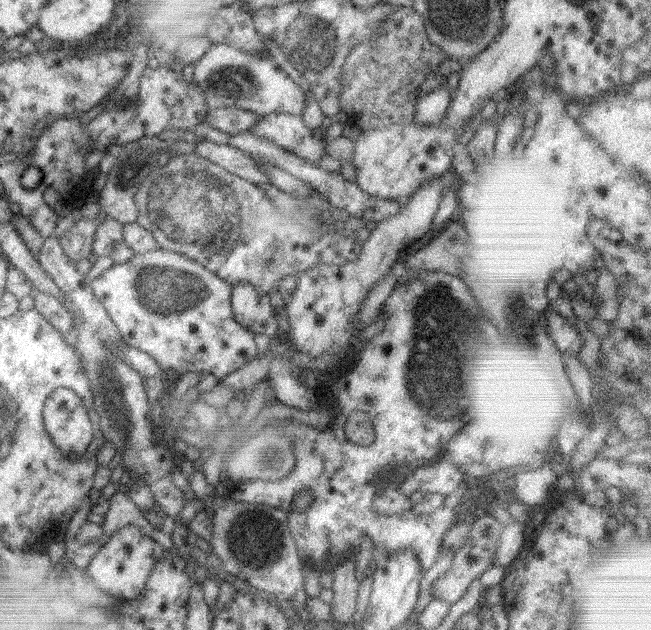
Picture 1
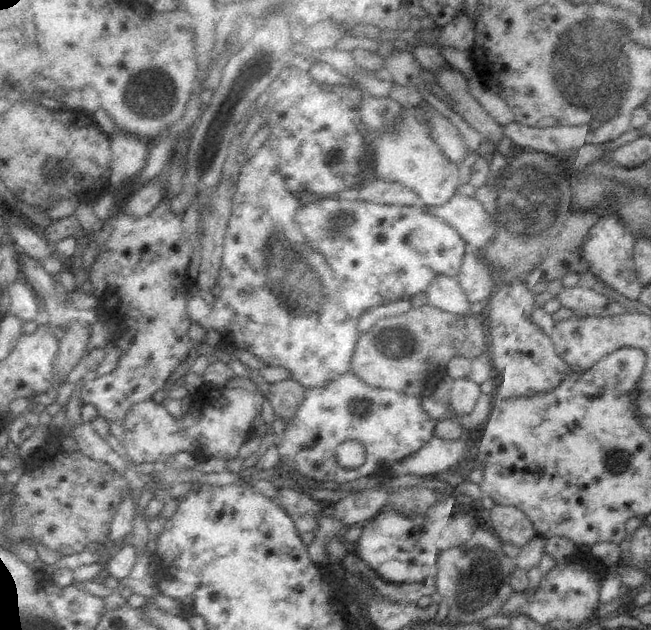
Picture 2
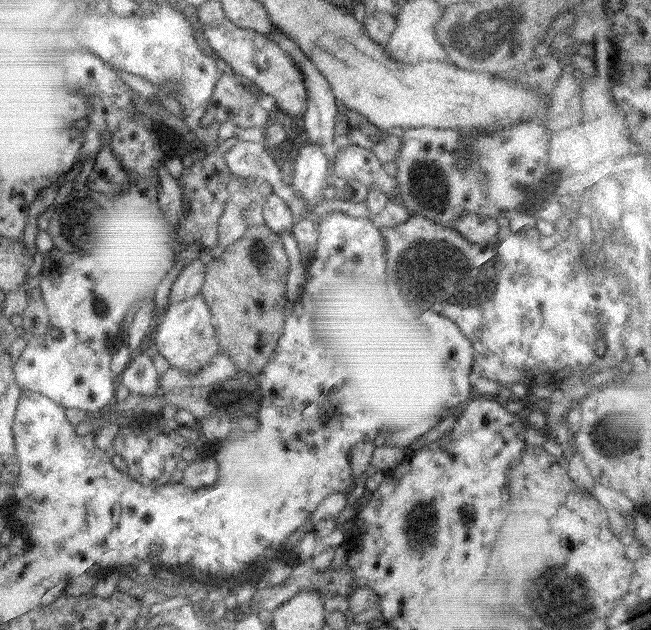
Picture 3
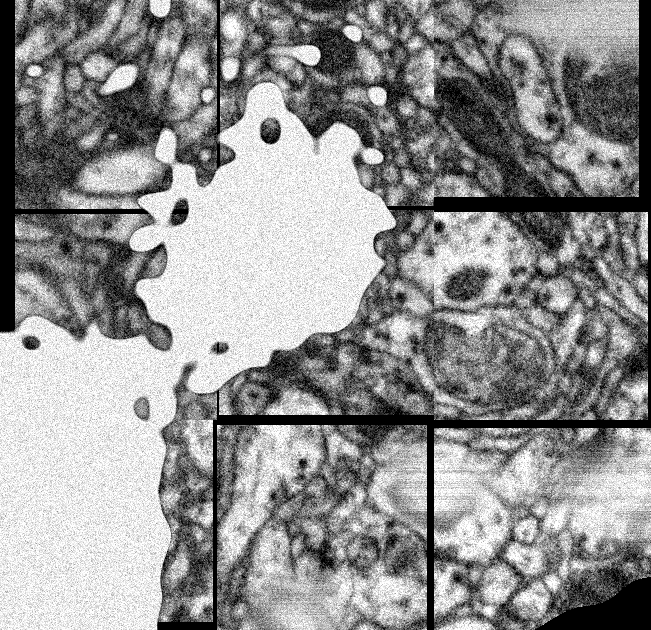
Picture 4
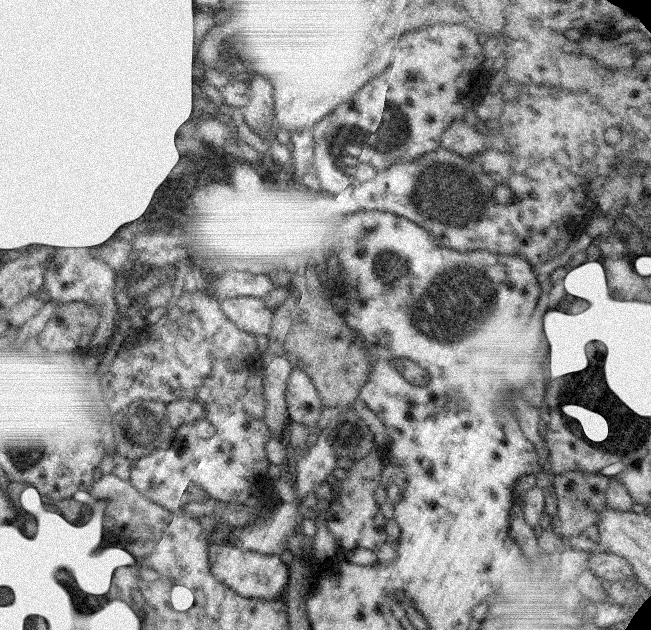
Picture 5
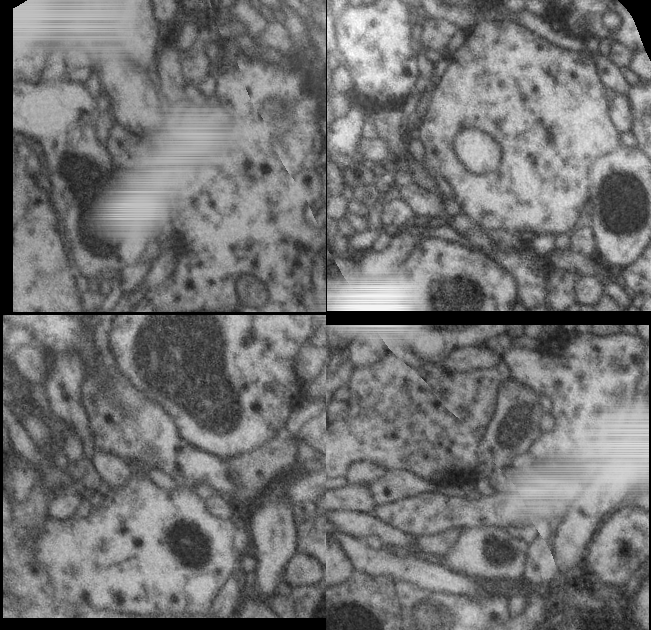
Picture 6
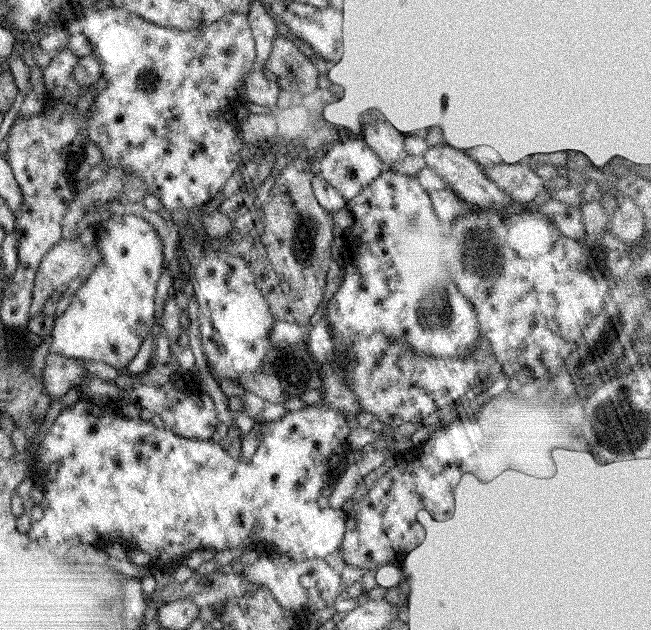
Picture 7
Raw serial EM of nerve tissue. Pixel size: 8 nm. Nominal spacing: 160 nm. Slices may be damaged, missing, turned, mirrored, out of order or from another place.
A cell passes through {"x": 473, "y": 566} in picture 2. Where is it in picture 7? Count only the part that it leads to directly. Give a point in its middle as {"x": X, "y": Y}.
{"x": 66, "y": 261}

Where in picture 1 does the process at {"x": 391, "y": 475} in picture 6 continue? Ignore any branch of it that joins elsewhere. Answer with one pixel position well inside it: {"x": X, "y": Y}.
{"x": 226, "y": 157}

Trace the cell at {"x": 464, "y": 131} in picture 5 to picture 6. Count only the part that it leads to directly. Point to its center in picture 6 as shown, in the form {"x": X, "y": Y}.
{"x": 111, "y": 468}

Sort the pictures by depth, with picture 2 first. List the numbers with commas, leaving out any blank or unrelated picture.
2, 7, 3, 5, 6, 1, 4

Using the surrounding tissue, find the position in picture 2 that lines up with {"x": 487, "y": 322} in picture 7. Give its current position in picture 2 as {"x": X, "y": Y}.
{"x": 291, "y": 184}

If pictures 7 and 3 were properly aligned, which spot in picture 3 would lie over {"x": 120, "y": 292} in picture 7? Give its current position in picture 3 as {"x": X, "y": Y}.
{"x": 74, "y": 332}

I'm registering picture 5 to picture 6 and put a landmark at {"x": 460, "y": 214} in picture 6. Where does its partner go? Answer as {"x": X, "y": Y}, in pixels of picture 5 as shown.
{"x": 226, "y": 509}

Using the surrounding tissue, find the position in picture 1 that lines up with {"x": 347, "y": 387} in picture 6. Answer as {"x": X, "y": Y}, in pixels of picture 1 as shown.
{"x": 286, "y": 297}

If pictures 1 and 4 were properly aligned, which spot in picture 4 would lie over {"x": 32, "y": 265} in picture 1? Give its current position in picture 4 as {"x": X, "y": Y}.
{"x": 618, "y": 260}

